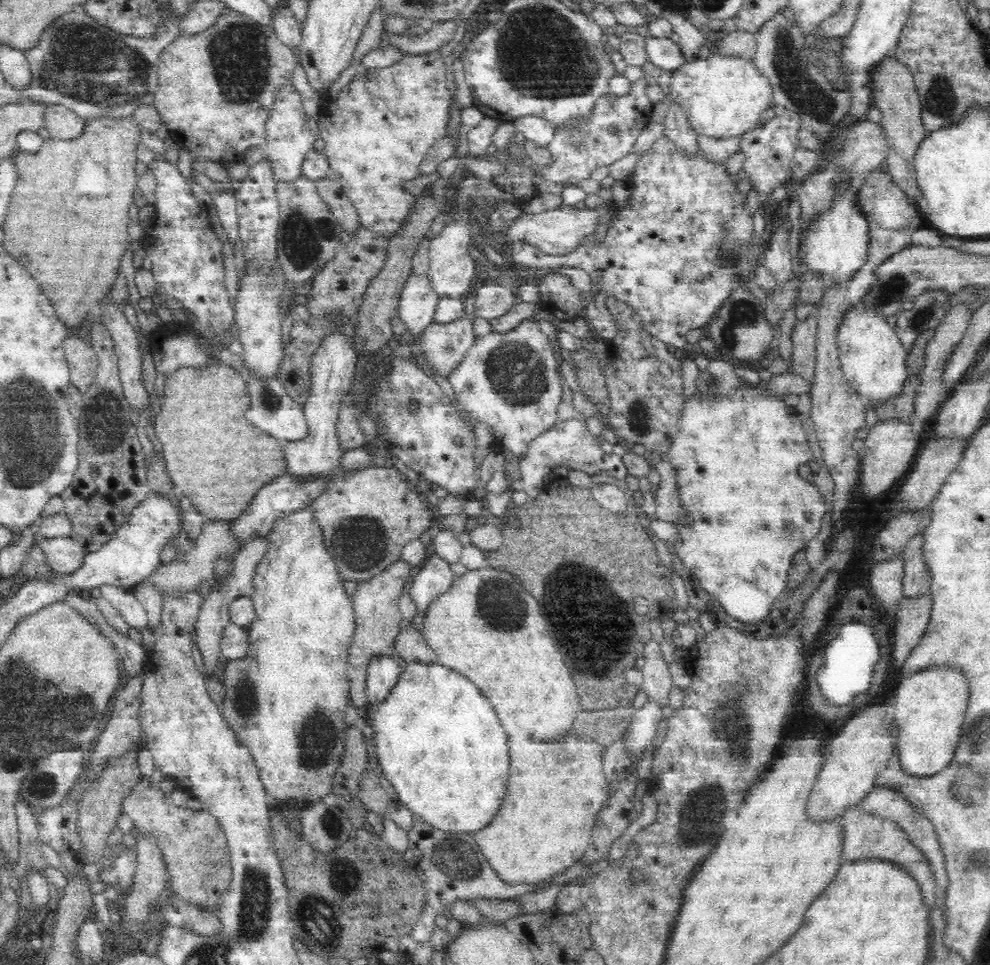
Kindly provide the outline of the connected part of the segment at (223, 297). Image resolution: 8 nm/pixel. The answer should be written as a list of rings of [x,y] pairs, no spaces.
[[[154,161],[148,166],[152,169],[155,179],[155,217],[154,224],[146,231],[152,233],[152,242],[146,244],[147,258],[150,262],[150,269],[156,281],[162,282],[166,287],[164,294],[164,307],[177,305],[184,309],[188,318],[184,322],[173,320],[163,321],[162,324],[153,332],[148,334],[148,346],[150,347],[150,356],[154,364],[156,376],[162,374],[165,380],[180,368],[192,368],[198,371],[208,371],[216,364],[231,364],[232,352],[228,350],[229,333],[232,328],[232,322],[236,318],[230,292],[226,287],[226,268],[224,267],[224,257],[222,255],[222,240],[214,233],[209,224],[208,211],[210,207],[204,205],[196,196],[192,188],[186,186],[185,174],[179,168],[168,161]]]

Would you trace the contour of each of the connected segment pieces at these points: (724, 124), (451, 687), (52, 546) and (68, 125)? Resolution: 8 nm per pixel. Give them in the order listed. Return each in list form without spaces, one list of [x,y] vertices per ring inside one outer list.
[[[714,41],[706,58],[684,59],[672,71],[669,90],[689,112],[693,129],[710,137],[734,137],[754,130],[760,114],[775,103],[772,81],[760,70],[754,57],[725,52],[719,41]]]
[[[409,661],[381,703],[370,708],[368,722],[375,731],[377,757],[399,801],[443,832],[473,835],[488,826],[500,810],[510,774],[508,734],[488,698],[464,674],[442,664]]]
[[[69,536],[48,538],[38,537],[35,547],[44,555],[44,563],[53,573],[70,572],[82,564],[87,553],[81,544],[72,540]]]
[[[42,103],[42,127],[54,138],[74,138],[82,130],[82,117],[63,104]]]

